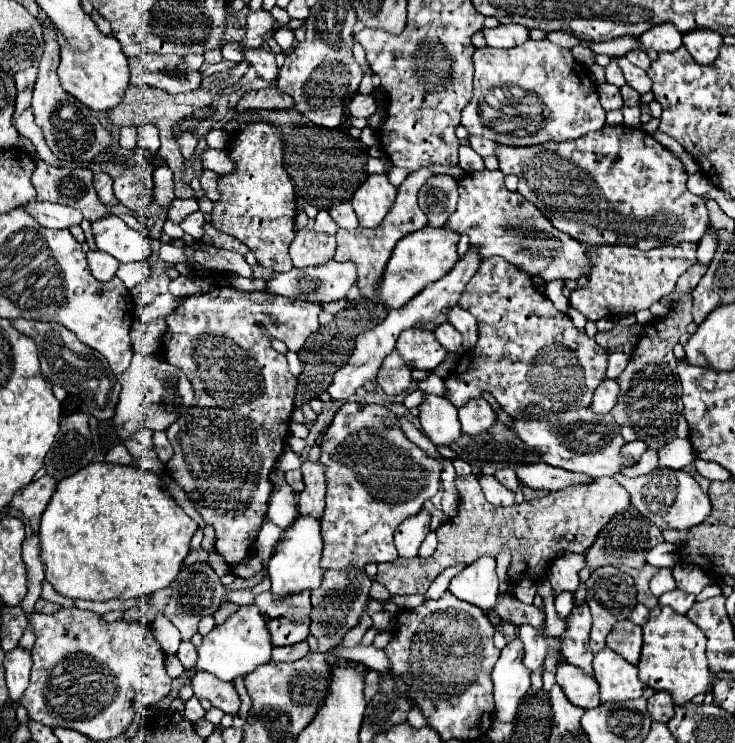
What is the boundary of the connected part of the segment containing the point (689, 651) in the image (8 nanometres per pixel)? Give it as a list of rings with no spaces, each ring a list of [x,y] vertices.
[[[657,604],[651,610],[649,622],[643,626],[643,648],[641,648],[641,660],[637,664],[639,668],[639,680],[649,684],[653,690],[665,690],[673,696],[673,702],[683,706],[691,702],[695,694],[707,692],[711,684],[711,672],[707,668],[707,656],[705,656],[705,644],[707,638],[691,620],[677,614],[673,608]]]

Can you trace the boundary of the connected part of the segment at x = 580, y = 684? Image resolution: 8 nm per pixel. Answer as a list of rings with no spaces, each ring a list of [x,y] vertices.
[[[561,662],[557,666],[557,684],[563,688],[567,700],[571,700],[571,704],[583,710],[589,710],[601,704],[599,702],[599,684],[595,684],[593,676],[589,676],[581,668]]]

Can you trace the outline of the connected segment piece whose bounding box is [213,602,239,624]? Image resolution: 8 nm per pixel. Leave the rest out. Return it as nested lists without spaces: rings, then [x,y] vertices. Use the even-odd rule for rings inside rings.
[[[223,602],[223,606],[219,606],[219,610],[213,614],[213,618],[215,618],[215,622],[217,624],[221,624],[221,622],[225,622],[235,610],[237,610],[239,606],[237,604],[231,604],[231,602]]]

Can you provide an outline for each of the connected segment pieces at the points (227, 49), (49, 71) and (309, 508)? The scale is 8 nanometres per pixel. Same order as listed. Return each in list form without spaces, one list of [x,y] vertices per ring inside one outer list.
[[[229,42],[221,48],[221,54],[223,54],[223,60],[229,60],[229,62],[241,62],[243,60],[243,54],[241,54],[241,46],[237,42]]]
[[[43,18],[43,30],[45,30],[45,52],[39,62],[39,74],[33,90],[33,116],[35,124],[41,128],[47,146],[53,150],[53,154],[59,160],[69,162],[91,162],[95,156],[99,156],[109,144],[111,134],[99,124],[99,120],[91,114],[87,106],[83,106],[79,100],[75,100],[71,94],[67,94],[57,78],[57,66],[59,66],[59,44],[57,44],[57,30],[53,24]]]
[[[307,460],[301,466],[301,472],[305,480],[305,490],[299,494],[299,514],[321,518],[325,508],[325,488],[327,488],[325,468],[321,462]]]

